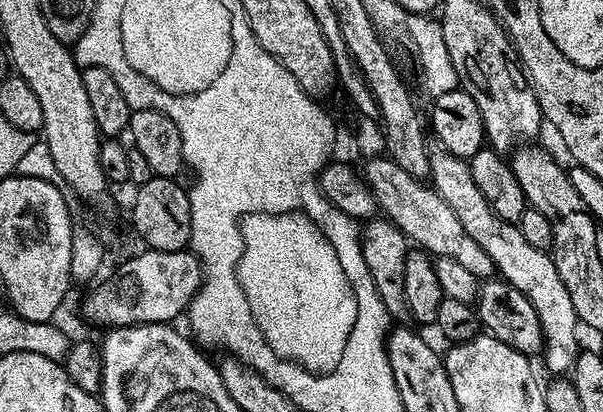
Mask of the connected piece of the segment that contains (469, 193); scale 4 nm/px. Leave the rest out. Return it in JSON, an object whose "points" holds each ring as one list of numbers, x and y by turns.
{"points":[[441,149,430,152,429,182,444,201,448,201,448,209,456,213,460,225,464,225,464,233,488,253,494,262,494,270,505,279,528,301,532,301,532,309,536,309,536,317,540,317,542,330,542,351,546,355,546,367,554,377,562,377,573,368,574,359,578,356,578,327,580,320,576,309,572,309,572,297,568,297,568,289,564,289,564,281,560,281,560,273,556,273,553,258,546,251,533,248,524,239,518,225,498,218,498,214,488,205,484,193,476,189,476,181,472,181,472,173,467,160,456,157]]}

